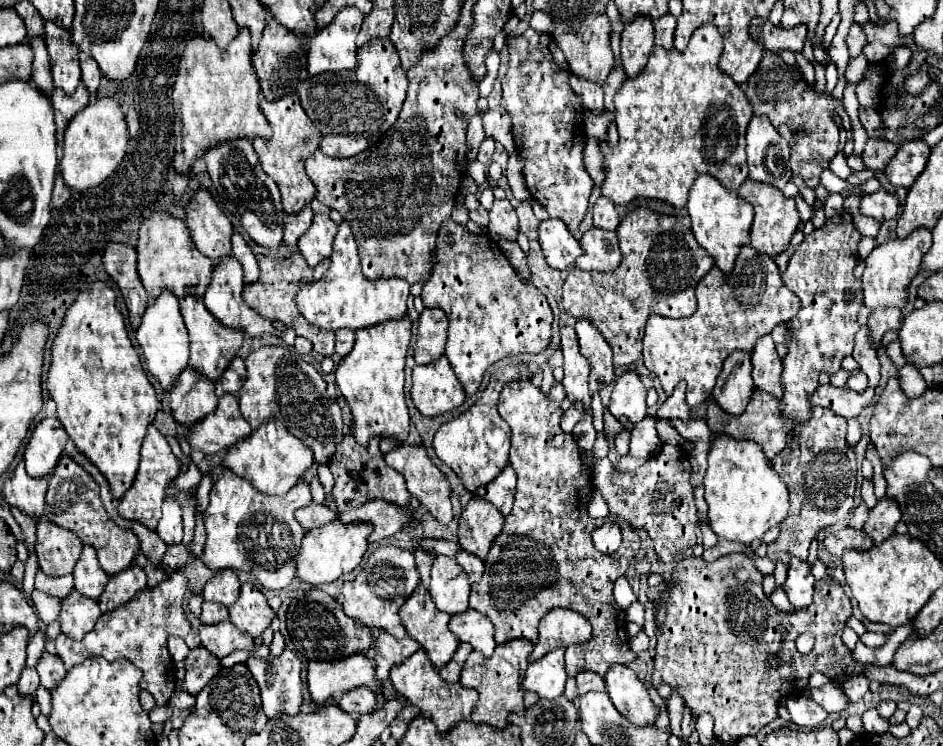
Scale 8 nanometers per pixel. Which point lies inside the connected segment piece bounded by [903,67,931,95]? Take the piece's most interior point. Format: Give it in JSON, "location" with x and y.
{"location":[913,86]}

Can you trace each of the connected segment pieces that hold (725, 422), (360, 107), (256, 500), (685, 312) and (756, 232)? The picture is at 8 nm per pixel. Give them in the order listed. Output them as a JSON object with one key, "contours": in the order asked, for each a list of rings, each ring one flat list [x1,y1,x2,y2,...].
{"contours":[[[759,389,753,391,753,397,749,399,745,413,737,417,733,417,731,413,725,413,723,409,717,409,717,405,713,405,713,397,709,397,705,405,707,405,707,425,713,433,727,433,727,435,733,435,735,439,757,441,769,459,773,459,785,447,787,435,793,431,789,429,789,425,785,425,785,417,781,417,781,399,773,397,771,393,761,393]],[[373,37,359,49,359,65,345,73,323,73,301,81,297,95,305,113,323,133,319,151,329,157,353,157,375,141,397,121,407,95,407,77,401,69,397,49,389,37]],[[225,469,209,493,209,505,203,513,207,531,201,561,209,569,233,569,251,573,265,589,285,589,297,573,297,555,305,529,293,517,295,509,311,503,309,483,299,481,285,495,259,493,249,481]],[[637,207,629,215,625,215,617,227,617,237,621,245,621,265,613,273,595,273,595,271,581,271,573,267,563,285,563,307,573,317,583,317,591,321,607,339,613,349,613,363,617,367,627,367,641,359,641,345,645,333,645,321,649,313,659,313,667,317,689,317,697,309,695,299,695,285,707,271,715,265,713,257,701,249,691,233,689,217,681,215,663,215,655,213,647,207]],[[745,179,737,193,755,207,755,219,751,225,751,243,749,245,769,257,775,257,777,253,785,251,801,221,799,211,795,207,795,199,787,199,779,189,773,189,773,185,765,185,765,183,753,181,753,179]]]}

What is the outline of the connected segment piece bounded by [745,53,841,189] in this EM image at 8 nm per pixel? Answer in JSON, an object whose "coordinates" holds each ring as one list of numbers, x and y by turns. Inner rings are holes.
{"coordinates":[[763,53,757,71,749,77,745,95,753,107,755,115,767,115,775,127,787,125,791,129,791,169,795,177,801,177,807,187,815,189,819,185,821,171,829,165,829,159,839,149,839,123,837,113,839,99,833,95,817,93,817,83,809,85,795,65,785,65,785,61,775,53]]}

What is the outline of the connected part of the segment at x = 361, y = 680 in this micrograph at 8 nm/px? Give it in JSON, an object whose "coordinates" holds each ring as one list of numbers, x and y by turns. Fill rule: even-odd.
{"coordinates":[[353,653,353,657,343,657,337,661,309,661,307,683,309,683,311,699,317,705,321,705,325,701,339,697,337,693,347,693,355,687,373,683,373,661,369,661,369,657,365,657,365,653]]}

